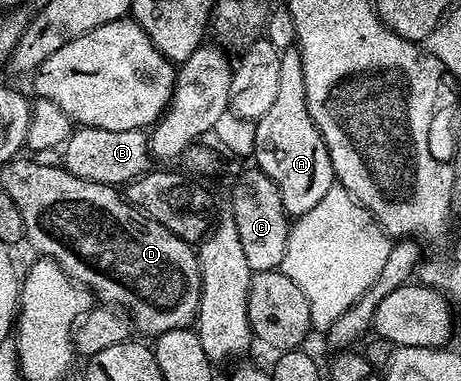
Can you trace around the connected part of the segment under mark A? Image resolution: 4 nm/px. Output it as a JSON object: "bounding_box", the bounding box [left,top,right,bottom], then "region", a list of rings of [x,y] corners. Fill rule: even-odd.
{"bounding_box":[252,48,335,219],"region":[[[296,48],[285,49],[279,63],[279,92],[275,103],[254,124],[254,151],[252,160],[279,187],[283,207],[290,218],[296,219],[311,211],[327,191],[334,188],[335,178],[331,167],[331,155],[323,143],[323,135],[315,127],[307,111],[307,99],[303,87],[301,55]]]}

